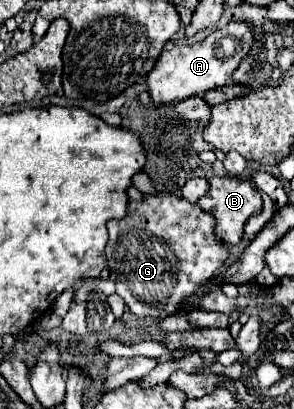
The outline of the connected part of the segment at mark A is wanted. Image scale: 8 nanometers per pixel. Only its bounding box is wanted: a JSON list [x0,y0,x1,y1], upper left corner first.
[146,22,254,104]

